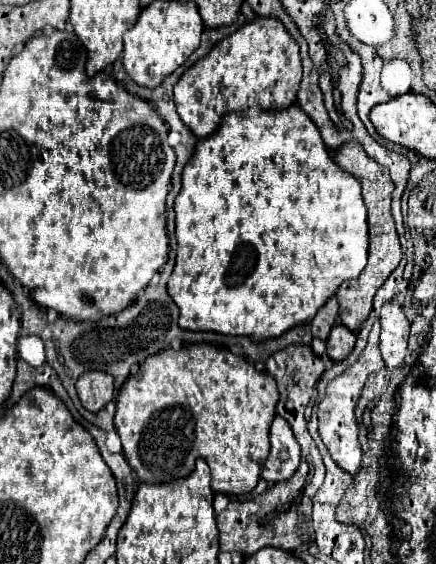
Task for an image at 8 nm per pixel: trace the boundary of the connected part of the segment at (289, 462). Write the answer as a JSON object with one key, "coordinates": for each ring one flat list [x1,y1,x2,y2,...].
{"coordinates":[[276,416,270,428,270,454,262,466,266,482,288,480,300,464,300,444,296,442,290,424]]}

